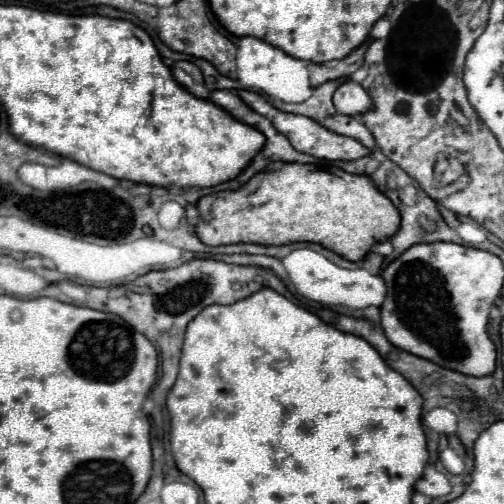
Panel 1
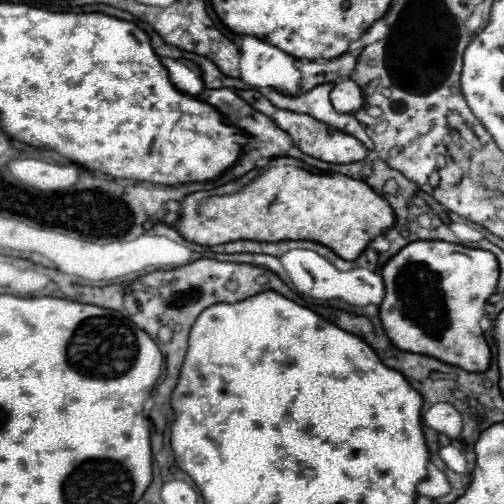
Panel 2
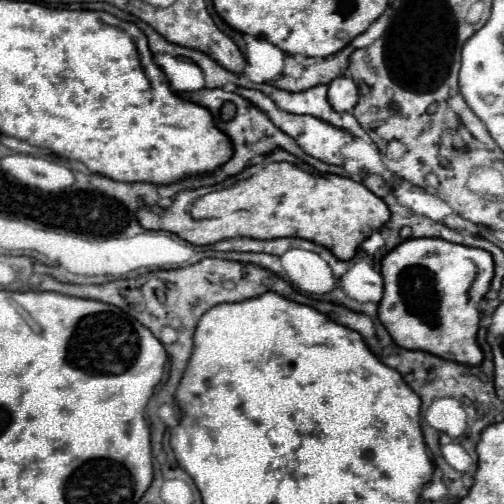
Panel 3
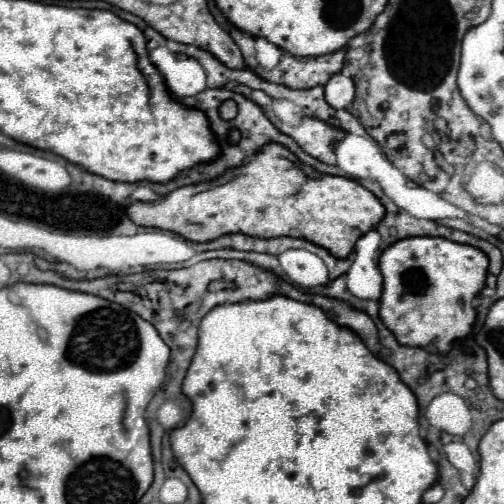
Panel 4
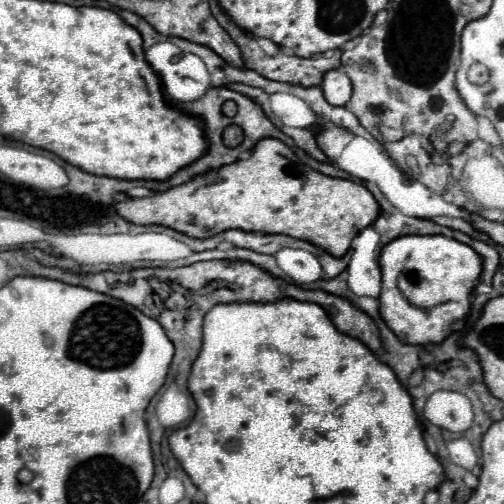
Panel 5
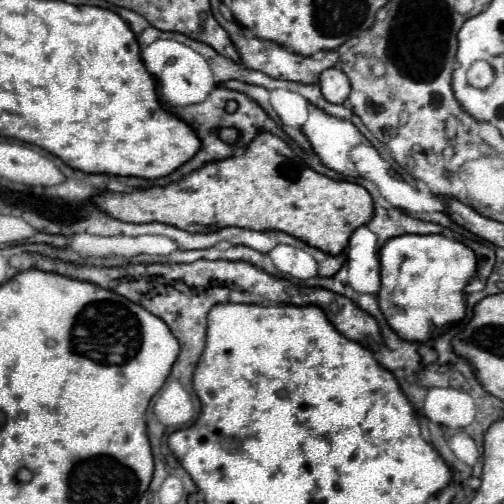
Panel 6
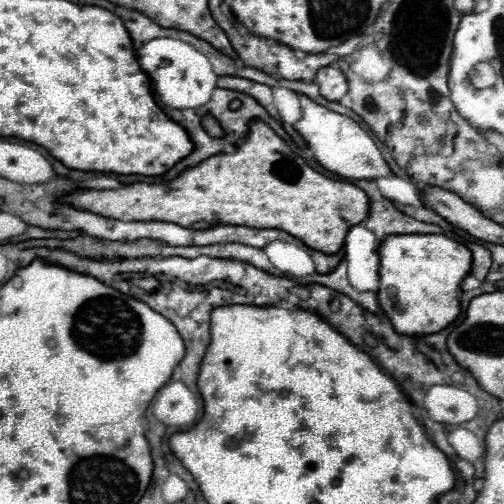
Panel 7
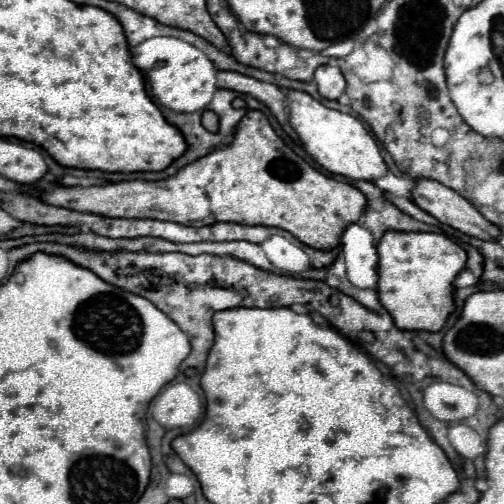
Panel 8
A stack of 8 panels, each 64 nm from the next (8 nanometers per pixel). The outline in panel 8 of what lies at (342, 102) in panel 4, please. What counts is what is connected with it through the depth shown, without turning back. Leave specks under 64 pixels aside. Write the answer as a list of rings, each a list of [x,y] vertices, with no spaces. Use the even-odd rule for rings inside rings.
[[[324,64],[324,66],[316,68],[314,80],[318,84],[320,96],[328,98],[328,100],[338,100],[340,94],[344,92],[344,88],[346,88],[346,80],[344,80],[344,76],[342,76],[338,66]]]

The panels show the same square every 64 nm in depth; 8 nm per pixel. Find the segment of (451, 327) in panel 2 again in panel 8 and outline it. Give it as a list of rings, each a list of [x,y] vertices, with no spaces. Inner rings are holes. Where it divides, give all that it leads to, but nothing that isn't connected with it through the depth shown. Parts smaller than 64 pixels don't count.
[[[386,232],[378,242],[378,296],[402,330],[438,332],[454,310],[454,278],[466,266],[466,252],[436,232]]]

